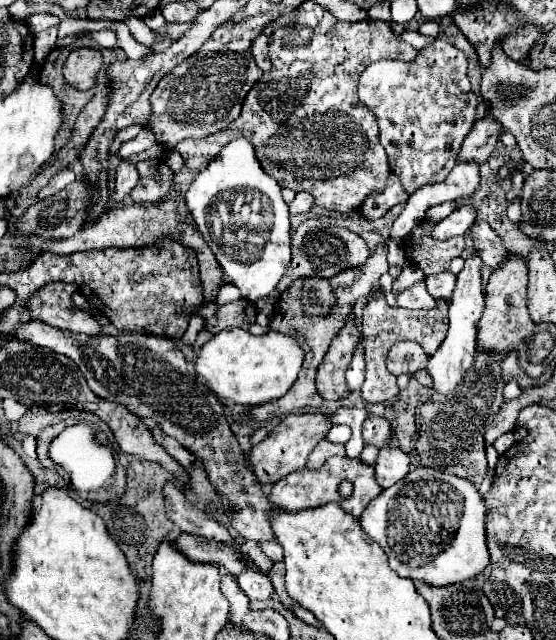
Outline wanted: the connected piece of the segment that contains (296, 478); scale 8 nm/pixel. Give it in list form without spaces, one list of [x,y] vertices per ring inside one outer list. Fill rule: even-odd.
[[[330,457],[326,459],[326,463],[320,469],[300,469],[290,473],[288,477],[284,477],[282,481],[272,485],[272,491],[268,493],[268,501],[282,509],[282,511],[302,511],[302,509],[312,509],[312,507],[322,507],[326,503],[336,501],[346,513],[352,513],[354,517],[360,517],[362,511],[366,509],[366,505],[380,495],[380,487],[376,487],[374,481],[374,471],[370,465],[364,465],[360,459],[350,459],[350,457]],[[348,479],[354,483],[354,493],[352,499],[342,499],[338,495],[338,485]]]

